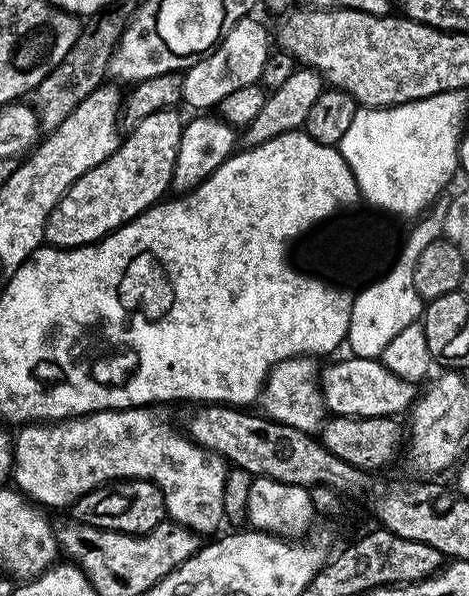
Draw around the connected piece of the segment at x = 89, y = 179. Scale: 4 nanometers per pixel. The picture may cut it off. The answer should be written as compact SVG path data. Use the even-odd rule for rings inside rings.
M168 109L165 111L154 111L149 117L145 117L140 123L134 124L130 128L131 132L126 132L125 138L120 142L119 148L111 154L105 161L101 161L101 165L97 165L93 169L89 169L89 173L85 173L76 183L71 186L65 194L61 197L61 201L57 201L57 205L53 209L53 213L47 222L47 228L43 234L44 240L50 246L70 249L73 247L88 247L91 243L98 243L100 239L104 239L106 235L111 235L119 227L125 226L126 223L131 223L138 215L145 214L150 207L155 206L168 194L171 186L171 178L173 177L173 165L177 161L177 145L181 145L181 133L183 132L183 125L185 122L184 116L179 116L180 112L175 109Z

